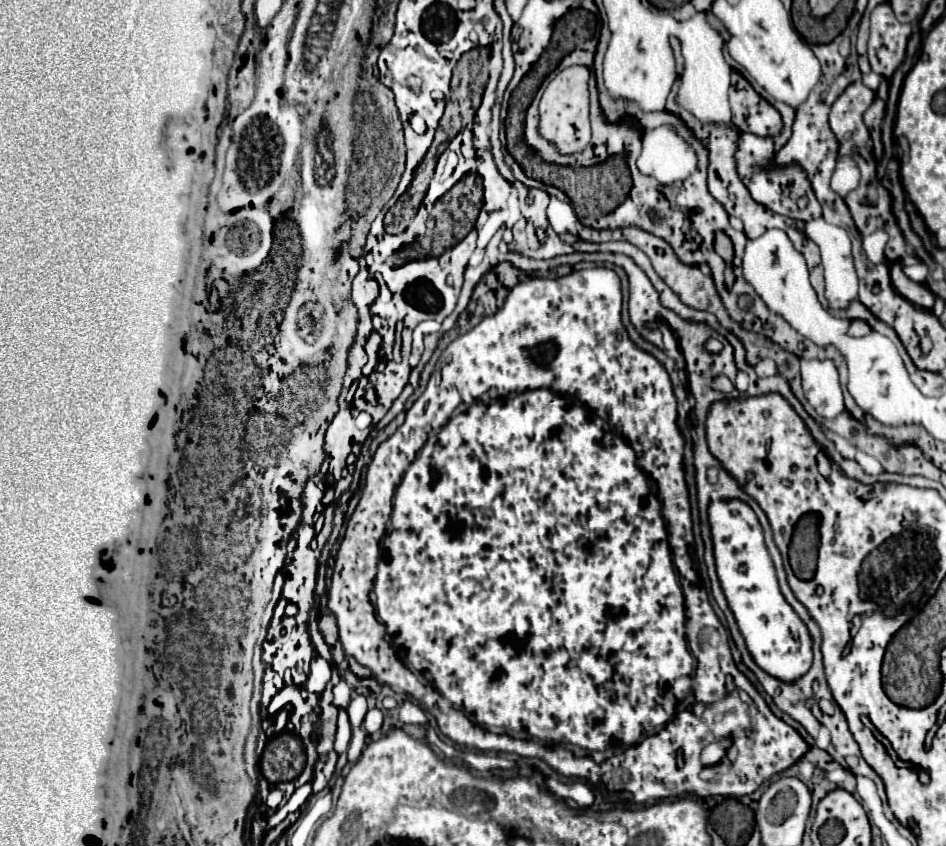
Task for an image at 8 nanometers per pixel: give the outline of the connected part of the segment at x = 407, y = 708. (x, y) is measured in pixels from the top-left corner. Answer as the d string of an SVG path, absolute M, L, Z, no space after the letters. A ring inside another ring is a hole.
M409 699L401 701L399 717L405 725L409 725L409 723L427 723L427 717L425 717L425 711L421 709L421 705L415 703L415 701L409 701Z

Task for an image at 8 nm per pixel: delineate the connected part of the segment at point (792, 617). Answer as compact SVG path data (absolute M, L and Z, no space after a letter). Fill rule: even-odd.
M741 499L711 501L709 525L717 577L753 661L771 677L795 683L813 663L813 641L807 625L779 591L775 567L763 543L763 529L755 511Z

